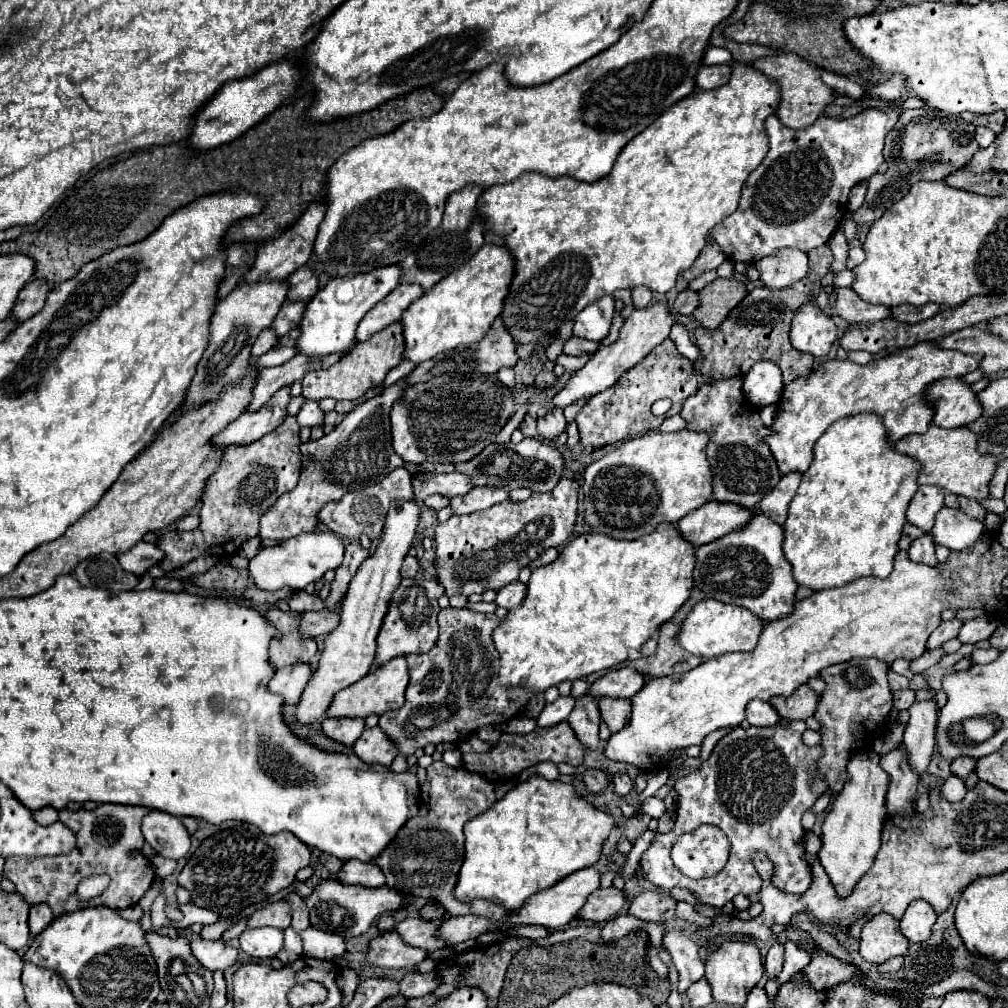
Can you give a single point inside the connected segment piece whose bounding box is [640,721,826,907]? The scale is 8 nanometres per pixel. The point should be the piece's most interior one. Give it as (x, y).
(757, 784)

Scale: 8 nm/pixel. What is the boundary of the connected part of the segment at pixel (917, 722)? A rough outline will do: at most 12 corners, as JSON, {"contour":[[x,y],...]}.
{"contour":[[914,701],[904,731],[912,771],[922,777],[934,753],[936,703]]}

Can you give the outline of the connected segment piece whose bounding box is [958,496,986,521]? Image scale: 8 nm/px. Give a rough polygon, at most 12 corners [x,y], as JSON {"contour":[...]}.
{"contour":[[959,496],[959,507],[972,519],[982,521],[986,511],[978,501]]}

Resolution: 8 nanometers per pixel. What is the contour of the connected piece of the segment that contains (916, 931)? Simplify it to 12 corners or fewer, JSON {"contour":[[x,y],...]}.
{"contour":[[912,901],[900,919],[910,943],[930,937],[936,913],[926,901]]}

